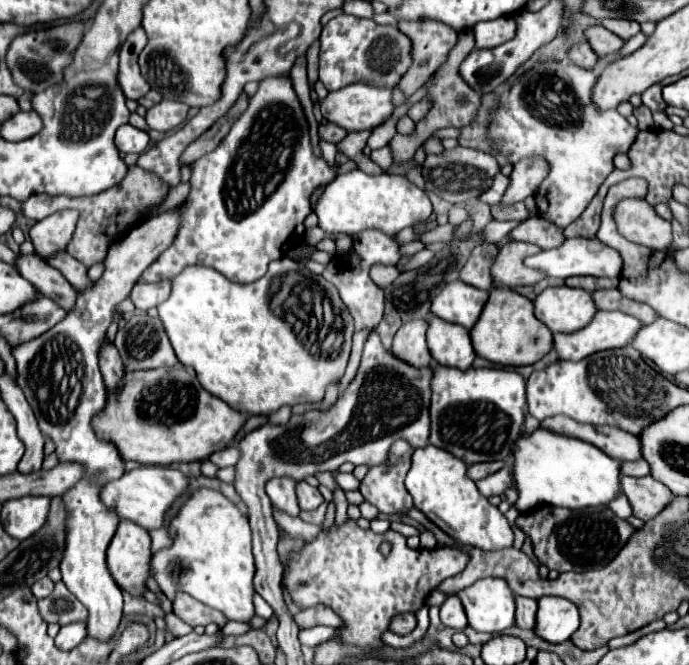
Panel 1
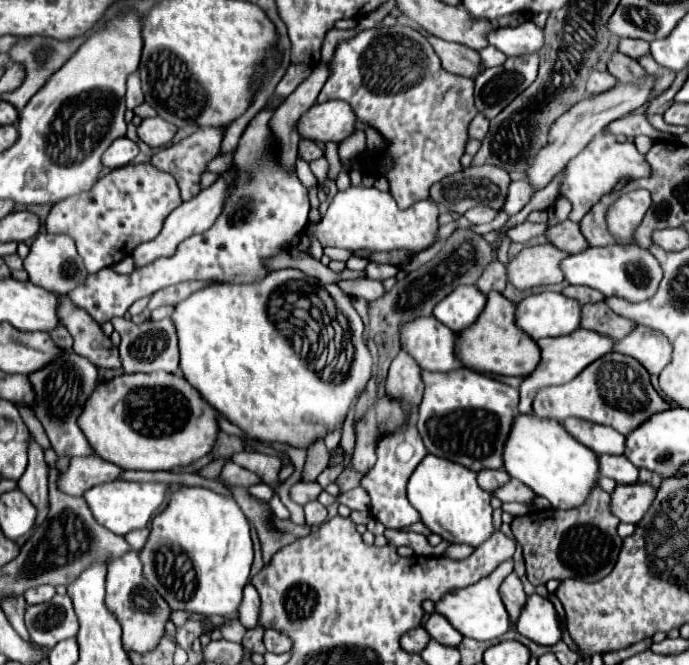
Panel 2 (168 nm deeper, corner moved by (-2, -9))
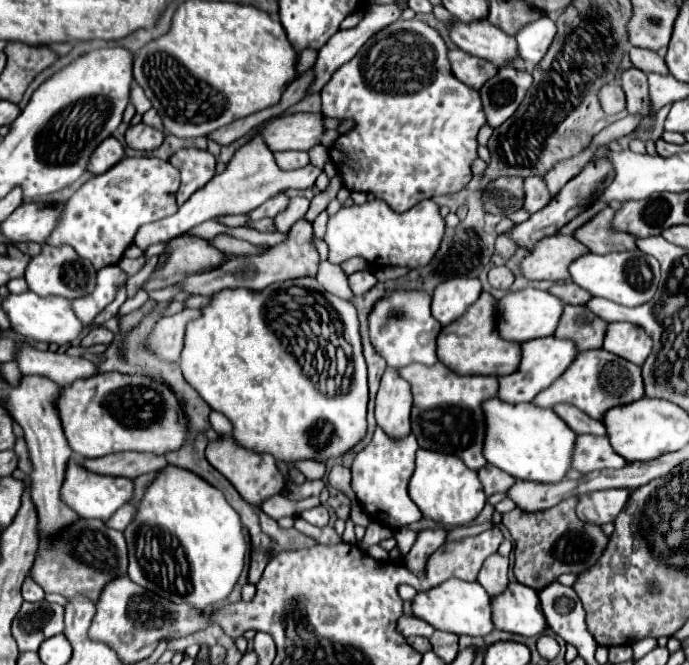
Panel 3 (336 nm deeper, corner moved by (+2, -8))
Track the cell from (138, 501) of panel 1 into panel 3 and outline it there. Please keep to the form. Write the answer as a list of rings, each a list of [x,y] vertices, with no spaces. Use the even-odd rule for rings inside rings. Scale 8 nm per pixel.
[[[76,461],[68,463],[66,469],[66,479],[62,485],[62,499],[64,503],[68,503],[80,517],[86,519],[100,519],[102,523],[106,523],[116,509],[128,505],[134,497],[134,481],[126,479],[126,477],[104,477],[104,475],[96,475],[90,473],[86,469],[82,469]]]

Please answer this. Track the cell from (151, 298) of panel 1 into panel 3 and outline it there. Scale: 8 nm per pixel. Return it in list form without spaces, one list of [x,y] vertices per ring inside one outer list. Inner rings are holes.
[[[302,217],[292,225],[292,229],[288,233],[288,239],[284,243],[268,249],[268,253],[254,255],[254,257],[234,257],[218,269],[190,275],[176,285],[186,295],[204,295],[204,297],[208,297],[212,293],[218,293],[226,287],[248,287],[248,289],[254,289],[254,291],[262,291],[264,287],[268,287],[276,281],[296,279],[296,277],[304,277],[304,275],[316,275],[318,261],[320,261],[320,257],[318,257],[316,249],[312,247],[312,223],[306,217]]]

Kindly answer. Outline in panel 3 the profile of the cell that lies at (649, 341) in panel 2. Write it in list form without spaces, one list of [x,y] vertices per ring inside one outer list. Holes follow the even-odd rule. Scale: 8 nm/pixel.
[[[610,323],[604,349],[632,361],[634,365],[642,365],[652,351],[652,339],[646,335],[646,331],[642,331],[642,327],[632,323]]]

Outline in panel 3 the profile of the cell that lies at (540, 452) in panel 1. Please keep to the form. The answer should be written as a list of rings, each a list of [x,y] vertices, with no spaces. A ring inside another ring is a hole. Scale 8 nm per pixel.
[[[490,399],[484,403],[486,413],[486,441],[484,457],[490,465],[506,471],[514,479],[536,483],[560,483],[570,471],[576,435],[554,415],[552,409],[534,407],[532,403],[504,403]]]

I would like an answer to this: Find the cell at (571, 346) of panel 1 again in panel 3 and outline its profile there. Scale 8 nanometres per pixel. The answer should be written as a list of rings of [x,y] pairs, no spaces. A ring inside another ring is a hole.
[[[540,337],[522,343],[522,363],[518,371],[512,375],[500,377],[500,389],[498,389],[498,399],[506,403],[528,403],[532,401],[542,389],[548,389],[576,359],[578,347],[570,339],[558,339],[558,337]]]

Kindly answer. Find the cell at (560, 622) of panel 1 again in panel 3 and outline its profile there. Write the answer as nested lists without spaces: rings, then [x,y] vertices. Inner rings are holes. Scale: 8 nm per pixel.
[[[512,581],[502,595],[492,599],[492,621],[496,629],[524,637],[536,637],[548,629],[538,591],[516,581]]]

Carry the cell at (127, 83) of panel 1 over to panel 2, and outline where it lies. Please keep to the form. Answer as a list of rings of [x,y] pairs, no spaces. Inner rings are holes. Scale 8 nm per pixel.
[[[134,74],[130,76],[128,80],[128,92],[126,92],[126,104],[130,110],[134,110],[136,106],[140,106],[144,102],[144,94],[142,94],[142,88],[140,88],[140,76]]]

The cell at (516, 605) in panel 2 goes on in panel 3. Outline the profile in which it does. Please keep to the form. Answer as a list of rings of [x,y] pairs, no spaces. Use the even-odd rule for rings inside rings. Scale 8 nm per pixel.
[[[490,555],[480,573],[478,573],[478,583],[488,591],[490,597],[502,595],[508,587],[508,559],[502,555]]]

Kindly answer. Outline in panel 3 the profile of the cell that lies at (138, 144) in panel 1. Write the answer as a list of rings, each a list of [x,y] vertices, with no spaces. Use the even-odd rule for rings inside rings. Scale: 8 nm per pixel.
[[[108,137],[104,139],[96,151],[92,153],[90,157],[90,163],[88,163],[88,171],[94,173],[94,175],[100,175],[100,173],[106,173],[110,167],[114,167],[120,159],[124,157],[124,145],[116,139],[116,137]]]

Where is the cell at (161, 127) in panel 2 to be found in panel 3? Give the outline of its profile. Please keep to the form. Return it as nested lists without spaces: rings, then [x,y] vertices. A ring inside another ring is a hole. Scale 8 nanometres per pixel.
[[[146,123],[130,125],[126,131],[128,147],[138,149],[138,151],[154,151],[162,145],[162,141],[164,141],[164,131],[150,127]]]

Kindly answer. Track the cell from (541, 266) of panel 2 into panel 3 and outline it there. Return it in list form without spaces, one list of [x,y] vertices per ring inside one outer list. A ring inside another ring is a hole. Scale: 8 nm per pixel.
[[[552,235],[540,239],[532,251],[522,259],[520,271],[526,279],[546,279],[546,281],[568,281],[568,265],[588,249],[574,237]]]

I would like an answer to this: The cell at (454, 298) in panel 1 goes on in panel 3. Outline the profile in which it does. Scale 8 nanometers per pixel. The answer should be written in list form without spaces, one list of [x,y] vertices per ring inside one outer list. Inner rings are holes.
[[[458,277],[448,279],[446,283],[440,283],[434,289],[432,295],[432,317],[446,327],[448,323],[454,323],[460,319],[466,309],[478,301],[480,297],[480,281],[470,277]]]

